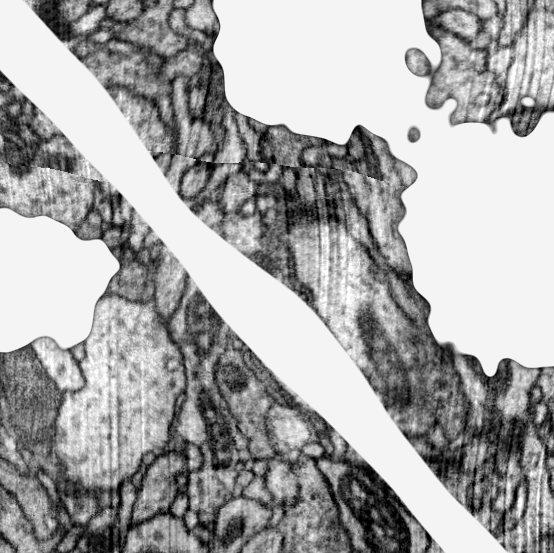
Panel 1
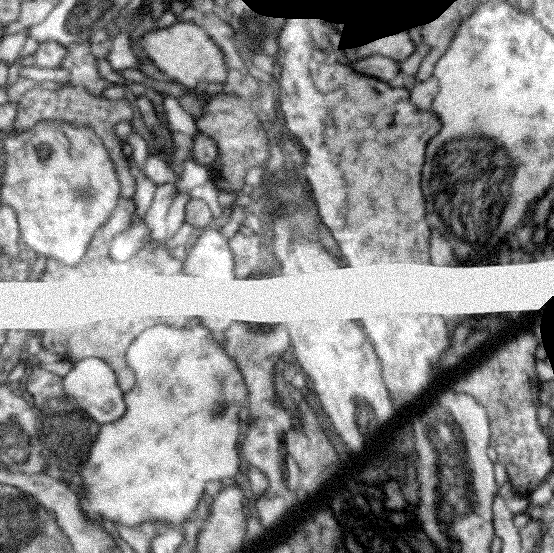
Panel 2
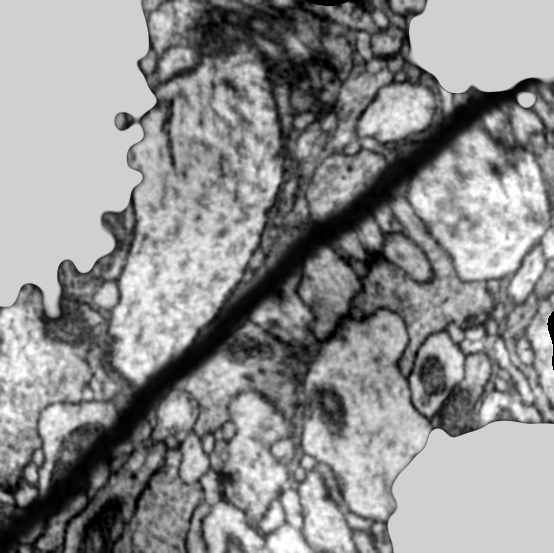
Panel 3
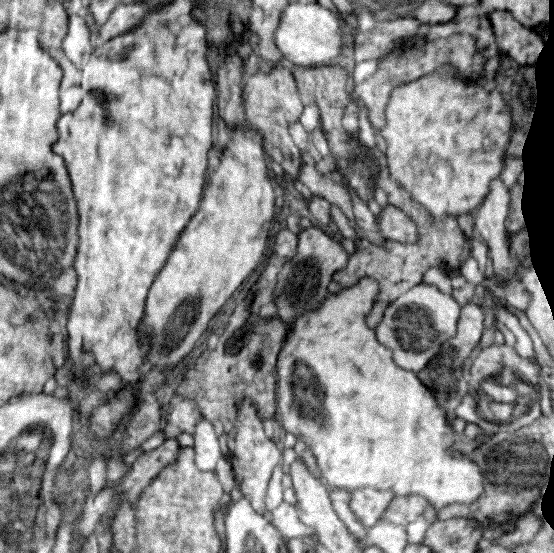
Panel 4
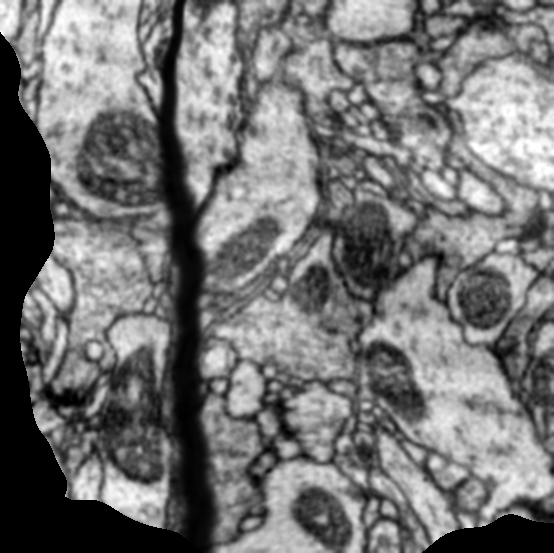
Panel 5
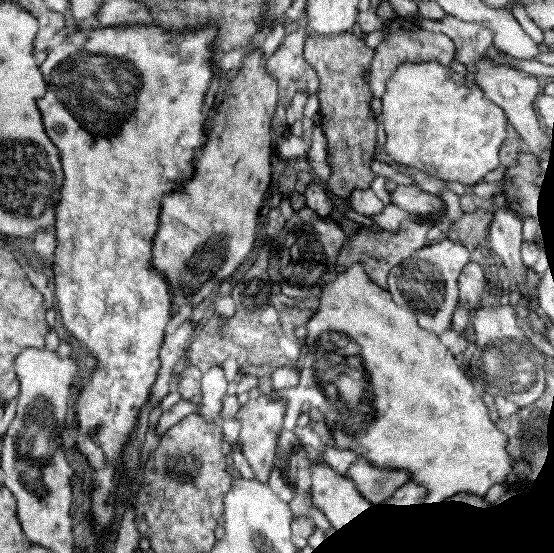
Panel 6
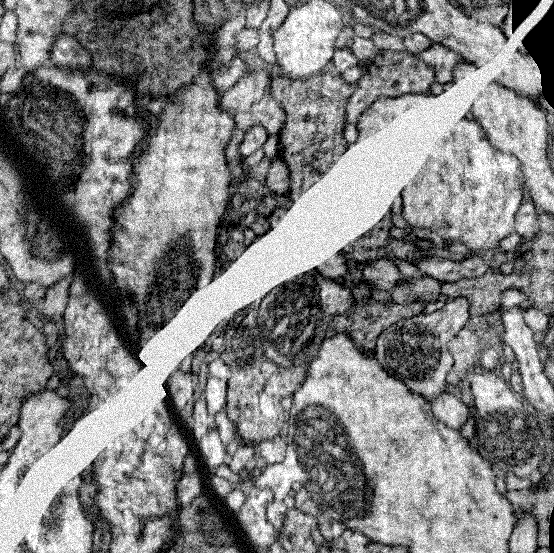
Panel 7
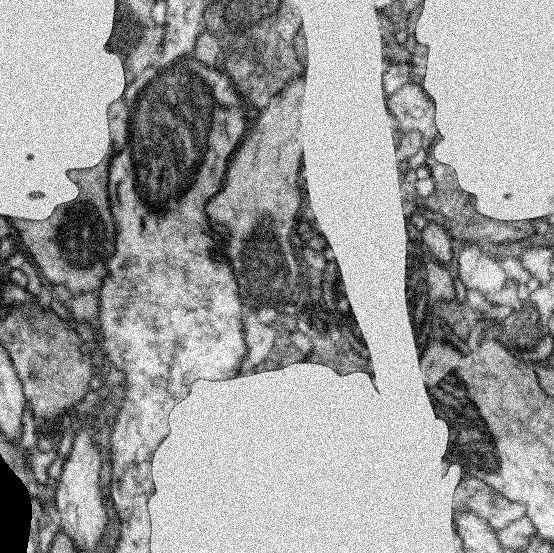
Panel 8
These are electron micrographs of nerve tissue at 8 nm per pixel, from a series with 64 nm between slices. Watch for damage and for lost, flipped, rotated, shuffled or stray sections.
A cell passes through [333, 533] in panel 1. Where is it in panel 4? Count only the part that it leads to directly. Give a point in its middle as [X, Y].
[178, 530]

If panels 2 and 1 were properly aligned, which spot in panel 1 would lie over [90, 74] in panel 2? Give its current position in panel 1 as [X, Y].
[166, 27]

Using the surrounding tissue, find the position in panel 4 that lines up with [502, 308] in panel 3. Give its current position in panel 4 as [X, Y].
[481, 247]

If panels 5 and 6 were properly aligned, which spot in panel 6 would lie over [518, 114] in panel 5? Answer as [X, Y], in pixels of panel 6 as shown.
[432, 117]

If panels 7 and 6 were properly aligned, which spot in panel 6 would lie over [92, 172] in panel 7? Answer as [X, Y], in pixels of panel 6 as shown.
[158, 126]

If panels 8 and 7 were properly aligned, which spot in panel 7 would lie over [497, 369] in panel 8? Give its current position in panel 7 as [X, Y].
[384, 398]

